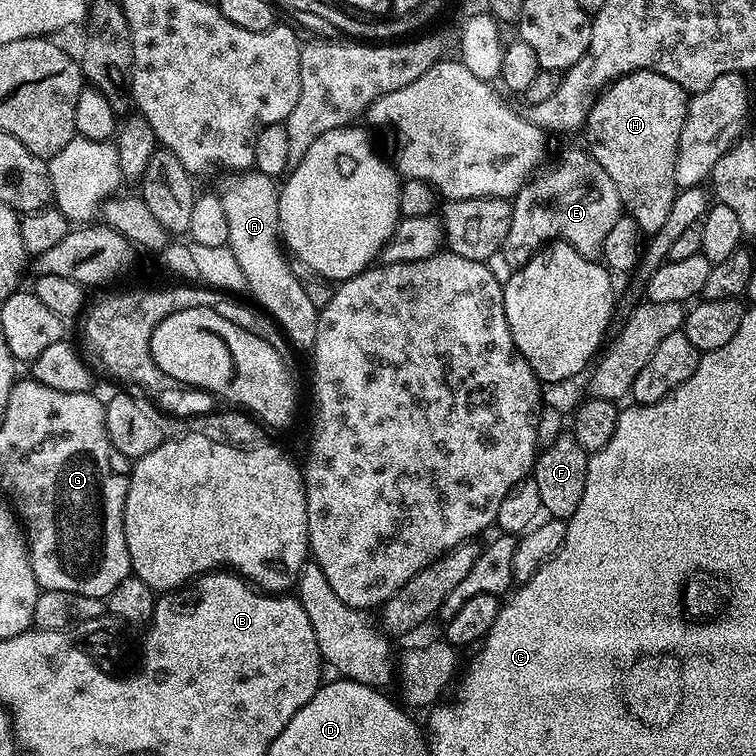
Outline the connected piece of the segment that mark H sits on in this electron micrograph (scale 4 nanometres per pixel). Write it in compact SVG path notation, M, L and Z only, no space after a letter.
M631 72L601 92L582 129L588 139L587 151L614 182L623 211L634 217L646 234L657 232L674 206L678 191L674 166L689 99L678 82L670 82L662 74Z

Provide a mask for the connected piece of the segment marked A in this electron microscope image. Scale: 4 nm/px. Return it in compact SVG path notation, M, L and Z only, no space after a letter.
M236 170L226 176L218 195L229 226L227 246L232 249L242 270L247 291L252 291L251 299L279 324L280 331L295 347L297 344L310 350L318 338L320 314L314 302L306 298L306 290L302 290L293 265L288 265L289 257L282 247L277 181L255 170Z

